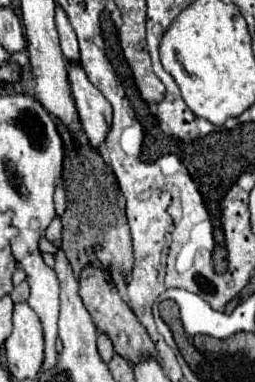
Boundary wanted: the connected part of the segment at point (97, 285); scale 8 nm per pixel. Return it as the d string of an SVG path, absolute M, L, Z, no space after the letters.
M95 266L83 268L83 272L79 276L79 296L83 298L83 304L89 310L97 330L109 336L117 354L127 358L131 364L139 362L143 356L155 358L155 344L151 342L151 338L147 338L147 330L143 330L141 322L135 318L131 308L119 296L119 290L115 288L115 284L111 280L109 270L101 270Z

